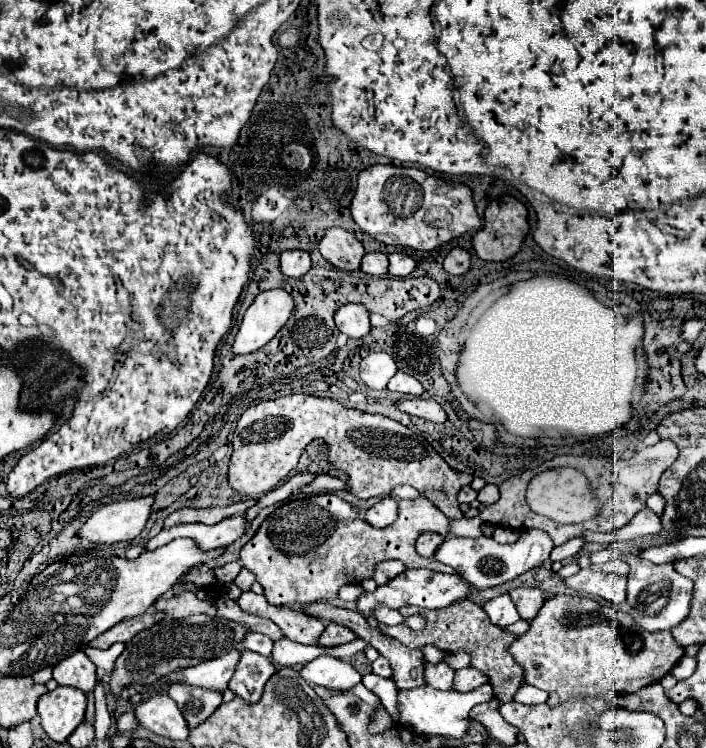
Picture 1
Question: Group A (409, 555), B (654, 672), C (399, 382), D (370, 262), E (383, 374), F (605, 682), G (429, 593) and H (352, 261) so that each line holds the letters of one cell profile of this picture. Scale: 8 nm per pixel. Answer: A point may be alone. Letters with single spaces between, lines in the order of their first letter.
A
B F
C
D
E
G
H

